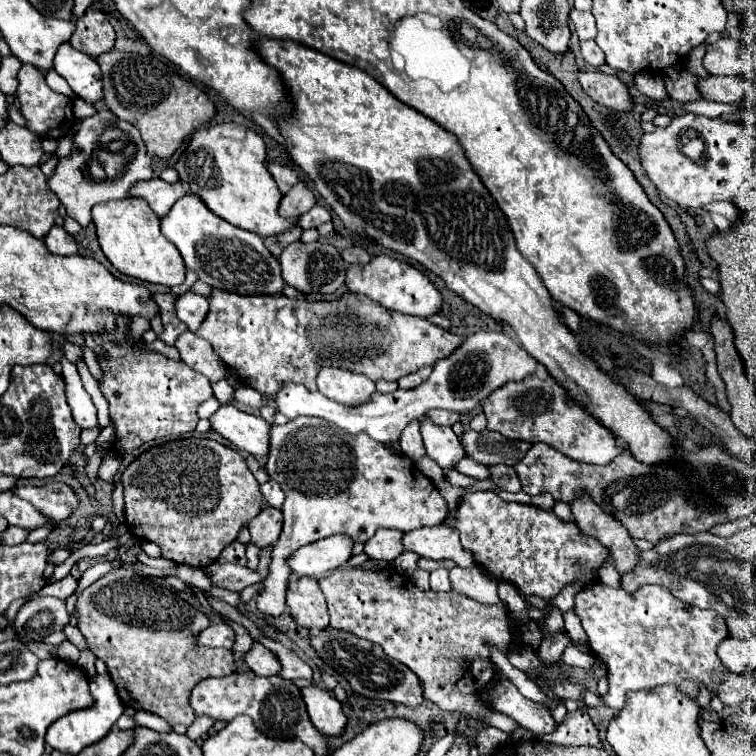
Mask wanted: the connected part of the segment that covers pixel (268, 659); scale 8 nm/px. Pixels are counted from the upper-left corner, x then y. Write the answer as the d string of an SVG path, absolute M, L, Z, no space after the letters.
M257 644L245 658L245 664L249 670L253 670L259 676L275 676L281 672L281 662L275 652L267 650L265 646Z

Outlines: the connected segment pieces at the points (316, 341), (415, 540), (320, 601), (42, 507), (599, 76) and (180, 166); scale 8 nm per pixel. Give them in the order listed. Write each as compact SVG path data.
M213 288L207 300L207 318L195 334L199 338L205 338L227 366L239 370L243 384L255 388L265 396L275 396L275 390L279 390L279 382L297 382L305 384L309 390L315 390L315 374L321 366L347 368L351 372L365 374L373 382L381 378L399 380L423 366L435 366L437 360L453 354L465 340L465 336L443 330L425 318L387 310L377 302L369 302L369 298L363 298L363 294L351 292L329 302L307 302L287 296L241 296Z
M443 524L405 532L401 540L403 540L403 550L411 550L423 558L431 558L431 560L451 558L459 566L475 564L471 554L463 552L463 548L459 546L459 532Z
M293 578L287 588L287 606L299 626L309 630L325 630L329 626L329 612L325 598L315 578Z
M51 480L45 486L19 486L13 488L13 492L19 498L31 502L35 510L53 522L63 522L79 506L75 490L59 480Z
M589 70L579 74L579 82L583 90L601 106L617 112L629 112L633 110L633 98L627 90L627 86L617 78L603 74L599 70Z
M219 124L199 128L191 134L185 152L179 156L175 170L179 180L199 196L205 206L223 220L243 230L255 232L261 238L289 230L297 220L281 218L277 206L281 192L265 166L265 142L263 138L243 124Z

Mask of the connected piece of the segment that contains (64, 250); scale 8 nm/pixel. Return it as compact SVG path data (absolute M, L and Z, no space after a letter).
M55 224L49 234L43 238L45 246L49 252L53 254L77 254L77 244L75 244L75 238L71 234L65 232L63 226Z

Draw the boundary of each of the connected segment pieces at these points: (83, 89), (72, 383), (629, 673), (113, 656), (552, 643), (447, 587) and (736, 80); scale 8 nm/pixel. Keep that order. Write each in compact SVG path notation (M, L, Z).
M63 42L57 48L57 54L53 58L53 68L67 80L71 90L85 102L95 104L97 100L103 98L101 72L97 62L87 54L73 50L69 42Z
M63 354L60 358L63 366L63 378L65 378L65 390L67 390L67 402L73 410L73 418L81 428L93 428L97 426L97 408L91 402L91 396L85 392L77 366L71 364Z
M595 582L595 586L577 592L575 614L581 618L581 624L587 632L593 656L607 666L609 692L601 698L611 708L623 708L629 692L649 690L663 684L675 684L677 690L687 698L697 698L701 686L705 686L711 696L717 696L719 682L715 680L715 674L729 674L715 652L715 642L721 642L721 634L729 634L725 618L715 610L701 610L681 602L663 586L641 586L631 594L623 588L611 588L603 582Z
M129 566L115 568L109 574L101 576L97 582L93 582L89 588L85 588L79 594L77 610L79 630L87 638L93 654L107 664L109 676L117 686L121 702L133 710L145 710L161 716L177 734L185 734L187 726L195 720L195 714L189 706L191 686L209 676L227 676L235 672L237 660L231 650L207 648L197 644L199 632L211 626L211 620L173 590L155 584L153 580L137 574Z
M557 632L557 634L551 634L551 636L547 636L545 640L543 640L543 644L539 646L539 656L543 658L543 660L547 660L547 662L559 662L559 658L561 658L561 654L563 654L563 650L567 648L567 646L571 646L571 636L569 636L569 632Z
M439 568L435 572L431 572L431 590L433 592L451 592L451 580L449 580L449 570Z
M707 76L699 78L697 90L703 100L733 104L745 98L745 94L751 90L751 82L739 76Z

